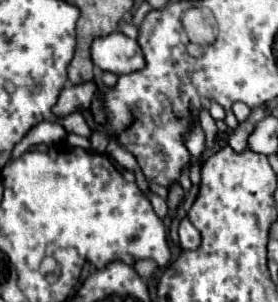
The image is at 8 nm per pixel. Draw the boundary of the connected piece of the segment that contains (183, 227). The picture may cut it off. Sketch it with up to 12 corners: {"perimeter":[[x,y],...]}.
{"perimeter":[[187,217],[179,223],[181,249],[197,249],[201,235]]}

